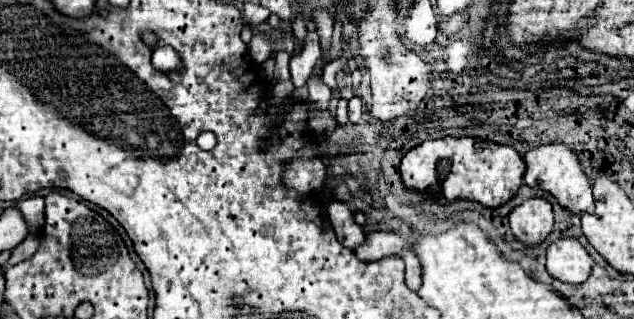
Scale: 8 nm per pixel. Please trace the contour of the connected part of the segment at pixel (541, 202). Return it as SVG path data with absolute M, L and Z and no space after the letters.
M542 197L526 199L508 215L512 233L526 245L536 245L552 231L552 205Z

